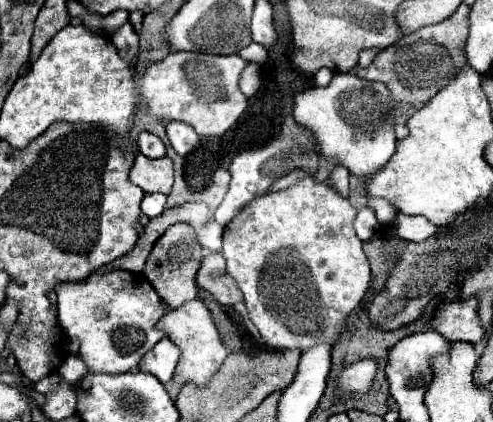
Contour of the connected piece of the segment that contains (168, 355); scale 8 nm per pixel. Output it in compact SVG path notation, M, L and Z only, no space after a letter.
M164 337L160 343L152 347L152 351L144 355L144 359L140 359L138 369L144 373L152 373L160 383L168 383L174 375L178 357L180 357L178 347Z

